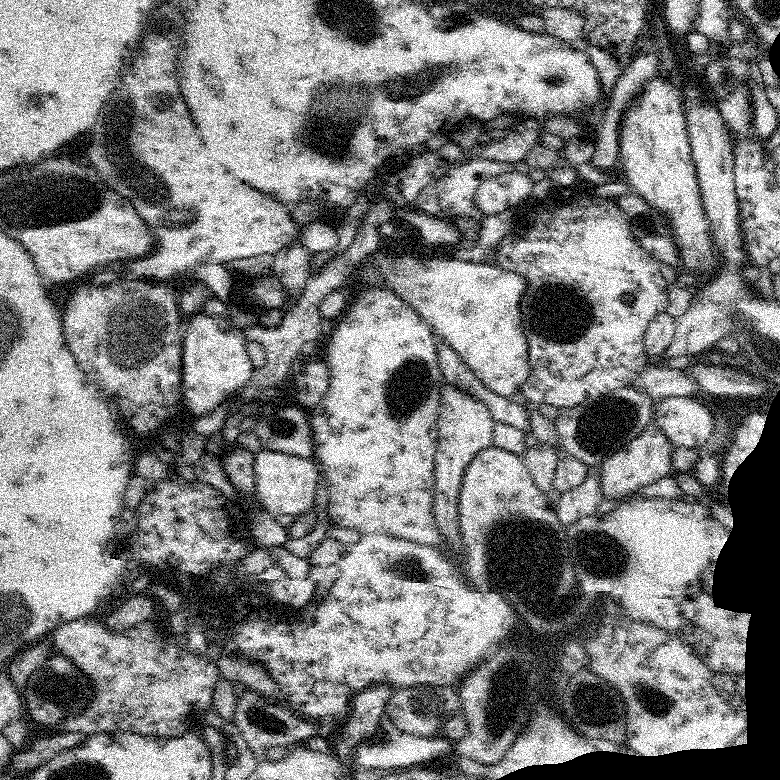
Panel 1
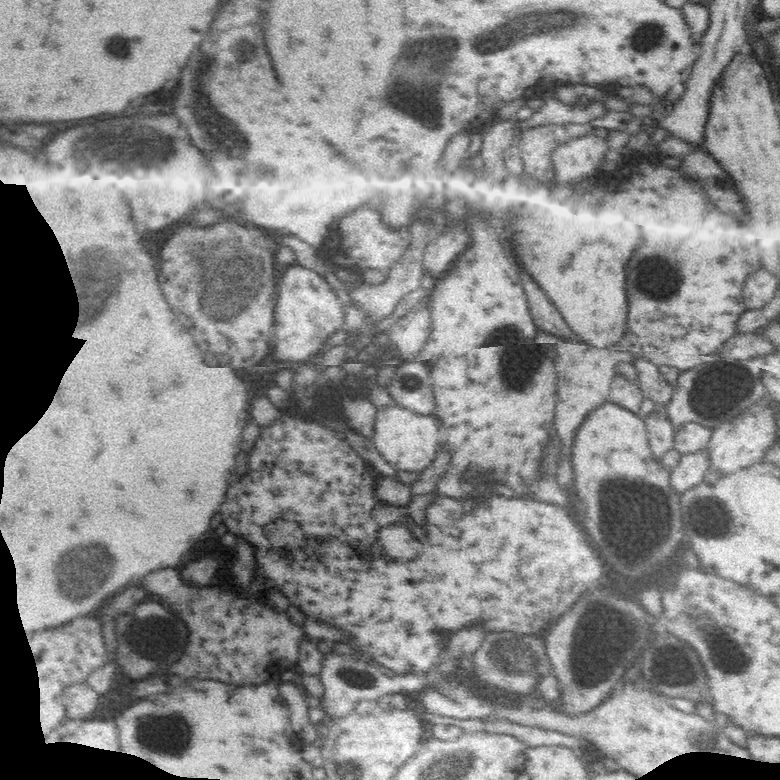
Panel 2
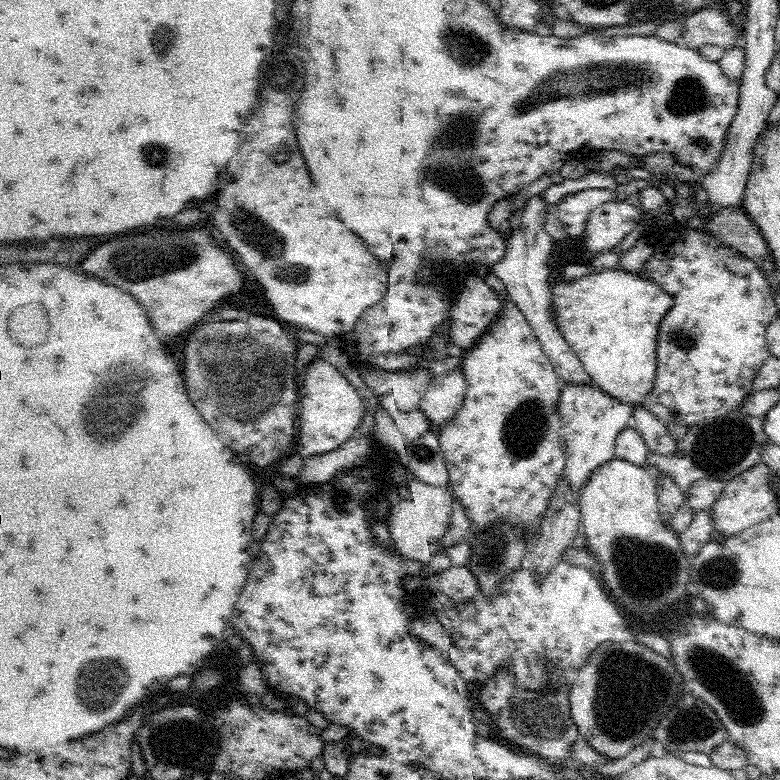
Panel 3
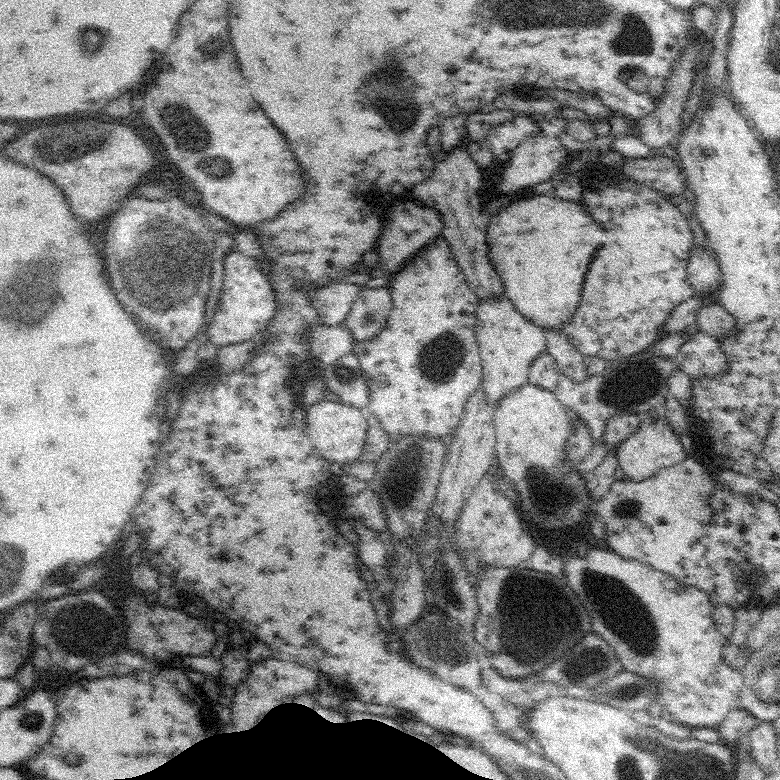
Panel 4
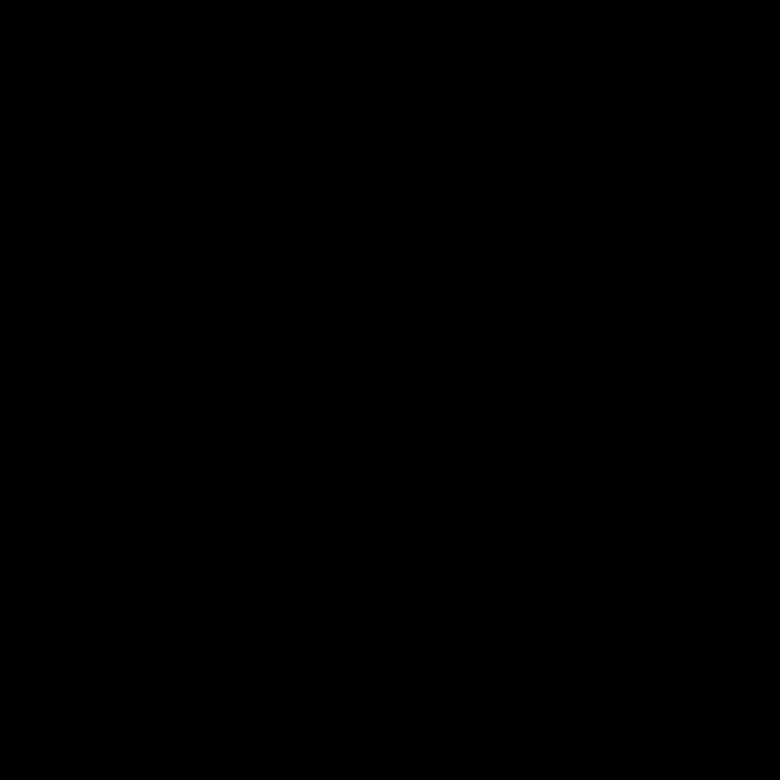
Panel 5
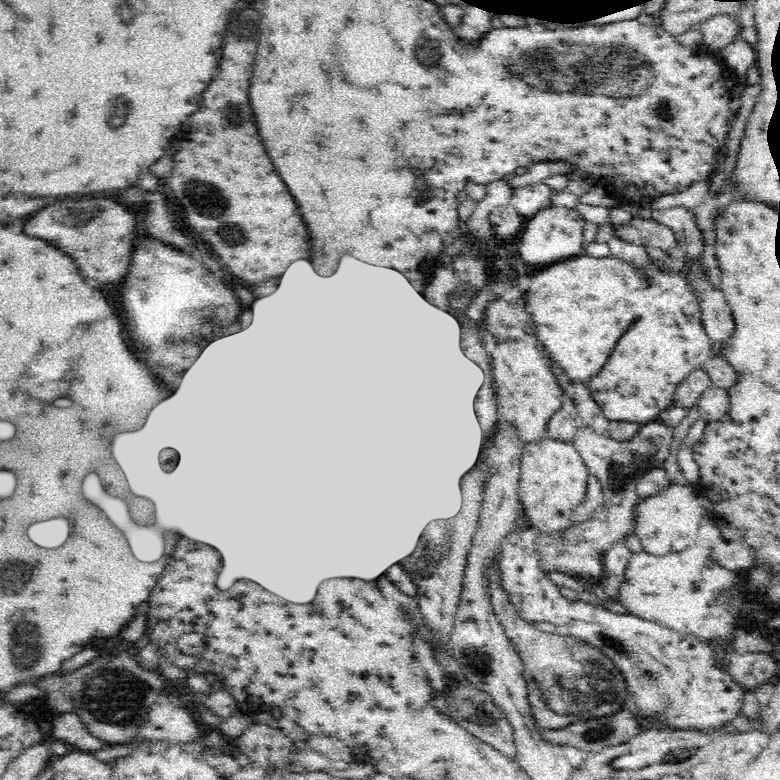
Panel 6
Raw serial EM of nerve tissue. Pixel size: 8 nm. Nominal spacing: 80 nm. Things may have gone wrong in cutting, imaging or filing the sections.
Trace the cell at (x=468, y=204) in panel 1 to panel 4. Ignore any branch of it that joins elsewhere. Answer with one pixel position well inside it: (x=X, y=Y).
(x=504, y=139)

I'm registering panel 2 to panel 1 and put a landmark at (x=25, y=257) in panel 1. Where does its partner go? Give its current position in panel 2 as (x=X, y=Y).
(x=123, y=201)

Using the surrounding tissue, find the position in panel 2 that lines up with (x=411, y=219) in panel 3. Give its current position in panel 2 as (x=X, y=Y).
(x=376, y=147)

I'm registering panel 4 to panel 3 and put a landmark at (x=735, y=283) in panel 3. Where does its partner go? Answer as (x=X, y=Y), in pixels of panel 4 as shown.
(x=658, y=221)

